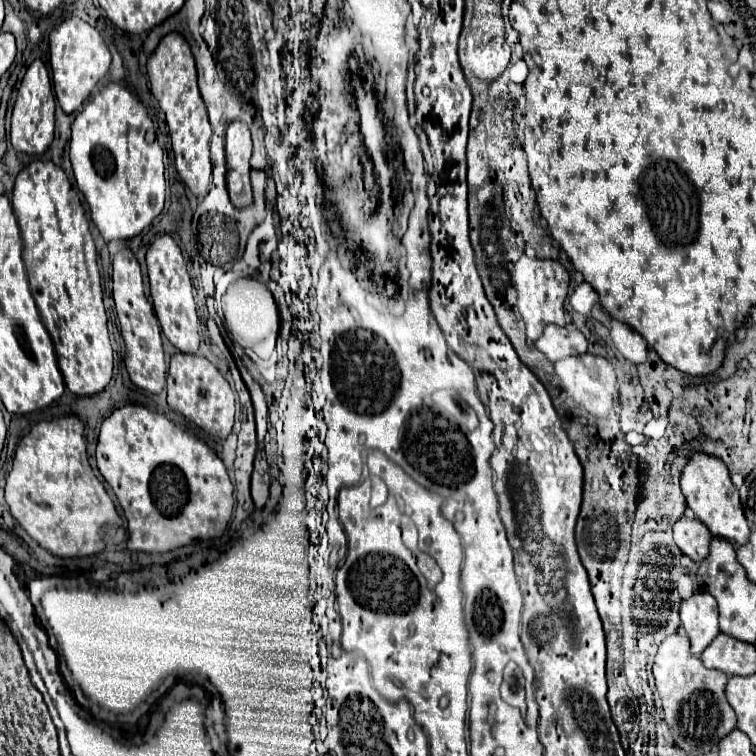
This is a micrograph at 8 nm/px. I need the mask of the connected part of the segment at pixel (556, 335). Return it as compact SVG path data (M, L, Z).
M547 325L543 335L535 341L535 347L549 359L559 361L565 357L577 357L587 353L589 341L575 325Z

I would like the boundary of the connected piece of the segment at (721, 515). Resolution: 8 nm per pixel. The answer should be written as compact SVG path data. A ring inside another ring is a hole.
M693 453L693 457L687 461L681 475L681 491L687 499L687 507L691 507L695 517L707 525L711 535L727 541L735 541L733 543L735 547L741 547L743 543L747 543L751 529L743 515L737 487L733 485L729 471L719 457L707 455L707 453Z

